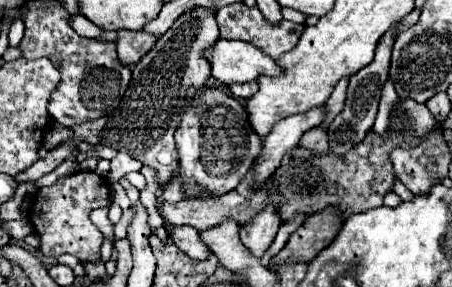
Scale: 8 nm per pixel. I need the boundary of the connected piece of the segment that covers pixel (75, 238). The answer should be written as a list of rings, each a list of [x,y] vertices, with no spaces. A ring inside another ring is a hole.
[[[78,170],[70,176],[58,178],[56,184],[48,188],[40,188],[30,204],[28,220],[32,220],[36,232],[42,236],[42,254],[50,258],[58,258],[60,254],[72,254],[80,262],[98,262],[100,242],[104,240],[104,236],[90,222],[88,214],[94,208],[102,208],[106,204],[110,204],[110,186],[94,172]]]

